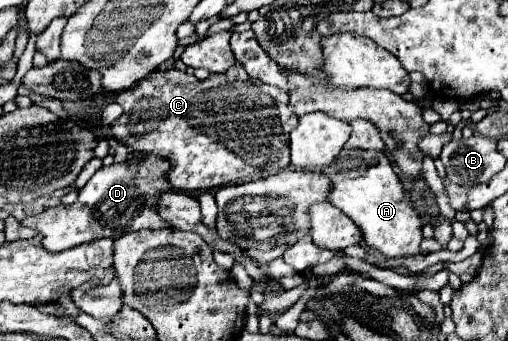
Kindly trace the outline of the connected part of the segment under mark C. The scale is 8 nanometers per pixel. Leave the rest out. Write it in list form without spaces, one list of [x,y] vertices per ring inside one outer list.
[[[231,66],[227,72],[223,74],[211,74],[211,78],[207,80],[197,80],[193,74],[181,72],[177,68],[165,70],[165,72],[151,72],[147,78],[143,78],[141,82],[137,82],[137,86],[119,92],[115,102],[119,102],[123,106],[123,114],[109,126],[111,130],[111,138],[115,138],[117,142],[125,144],[135,156],[161,156],[161,158],[169,158],[169,172],[167,172],[167,180],[175,190],[183,190],[183,192],[193,192],[193,190],[209,190],[209,188],[221,188],[227,184],[237,184],[237,182],[249,182],[253,178],[263,178],[265,174],[277,174],[279,170],[289,166],[289,134],[291,130],[297,126],[297,116],[291,114],[289,110],[289,94],[281,88],[269,86],[265,82],[257,82],[253,80],[243,66]]]

